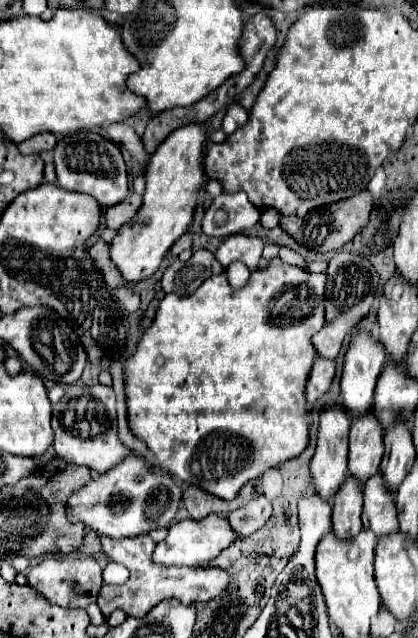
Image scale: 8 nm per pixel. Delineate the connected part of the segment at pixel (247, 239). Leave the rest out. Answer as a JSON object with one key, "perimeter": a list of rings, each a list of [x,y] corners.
{"perimeter":[[[234,234],[228,236],[220,248],[216,250],[216,258],[224,268],[228,268],[230,262],[240,260],[244,262],[250,270],[258,268],[258,262],[262,258],[262,248],[264,242],[258,236],[248,236],[248,234]]]}

